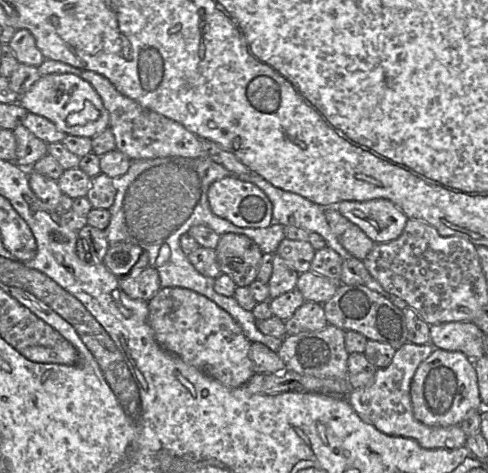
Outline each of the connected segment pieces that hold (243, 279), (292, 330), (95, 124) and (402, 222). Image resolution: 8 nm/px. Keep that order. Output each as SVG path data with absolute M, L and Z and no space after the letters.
M222 234L215 252L220 272L230 276L237 286L249 286L256 279L263 252L247 236Z
M305 301L285 321L286 335L295 335L304 331L319 331L327 325L323 304Z
M75 74L42 75L19 97L18 103L28 112L43 116L68 135L93 138L109 126L109 113L92 85Z
M387 199L342 201L336 208L345 218L361 228L375 244L396 240L409 220Z

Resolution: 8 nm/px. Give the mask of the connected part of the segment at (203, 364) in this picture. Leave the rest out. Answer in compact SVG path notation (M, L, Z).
M183 287L160 288L148 300L148 323L159 346L224 386L243 386L253 375L251 342L240 325L207 297Z

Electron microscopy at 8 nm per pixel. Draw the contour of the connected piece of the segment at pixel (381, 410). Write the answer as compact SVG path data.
M405 343L397 349L386 368L378 368L372 384L352 389L347 399L358 416L379 431L415 440L425 449L458 449L465 446L467 436L459 425L449 427L428 426L416 419L411 401L411 382L419 365L437 349L433 344Z

